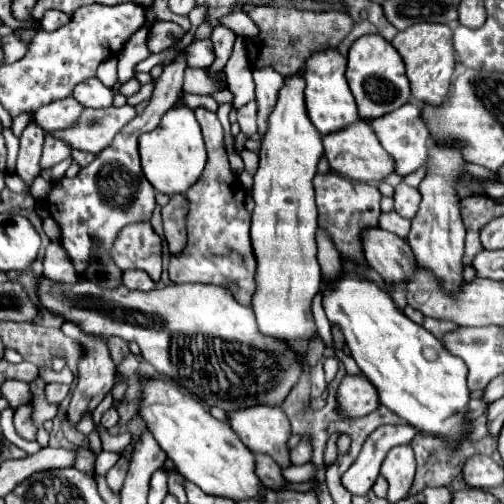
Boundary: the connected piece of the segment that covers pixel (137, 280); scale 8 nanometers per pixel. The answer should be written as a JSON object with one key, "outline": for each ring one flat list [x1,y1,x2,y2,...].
{"outline":[[129,270,121,276,123,284,131,290,143,290,143,292,149,292,155,288,155,282,149,278,147,272,141,272,141,270]]}

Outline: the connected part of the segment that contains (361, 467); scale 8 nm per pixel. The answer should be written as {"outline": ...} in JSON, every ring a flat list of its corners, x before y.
{"outline":[[381,426,377,428,367,442,355,464,343,474,343,486,353,494,367,494,379,476,379,468,393,446,409,444,415,436,411,426]]}

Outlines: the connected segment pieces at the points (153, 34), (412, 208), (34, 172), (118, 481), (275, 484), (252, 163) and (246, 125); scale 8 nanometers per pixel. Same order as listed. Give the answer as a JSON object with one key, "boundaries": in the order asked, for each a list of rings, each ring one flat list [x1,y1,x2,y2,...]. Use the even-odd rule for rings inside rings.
{"boundaries":[[[159,20,159,22,151,24,151,28,149,28,147,48,149,48,151,54,157,54,157,52,161,52,161,50,165,50,165,48,175,46,175,44,183,38,183,34,185,34,185,32,183,32,183,28,181,28,179,24]],[[405,182,397,184,395,186,395,194,393,194,393,200,395,200,395,212,405,216,405,218,413,218,417,214,417,208,419,208,419,202,421,202,421,194,419,190,407,186]],[[31,122,21,134,21,148,19,148,19,158,17,158,17,168,15,168,15,174,27,186,31,186,33,180,41,172,39,168,41,148,43,148,43,130,35,128,35,124]],[[121,456,121,460,119,460,119,462,109,470,109,474,107,474,107,484,109,484,109,488,111,488,115,494,119,494,119,490,121,490,121,486,123,486,127,468,129,468,129,460]],[[255,452,255,474,259,476,259,480,263,482,265,488,273,488,273,490,281,490,285,480,281,476,281,468,277,466,277,462,263,452]],[[244,148,240,153,244,162,244,169,250,174,254,175,258,169,259,156,258,153]],[[251,100,245,106,241,106,237,110,237,122,241,126,241,132,245,132,247,136,257,132,257,102]]]}

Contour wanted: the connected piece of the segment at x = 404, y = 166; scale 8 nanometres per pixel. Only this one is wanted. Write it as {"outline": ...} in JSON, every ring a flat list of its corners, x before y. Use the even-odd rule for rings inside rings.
{"outline":[[413,102,377,118,371,122,381,146,389,152,389,156,395,162,395,174,405,178,407,174,415,172,417,168,425,166,427,162,427,144,429,144,429,130,425,128,425,122,421,120,421,108]]}

